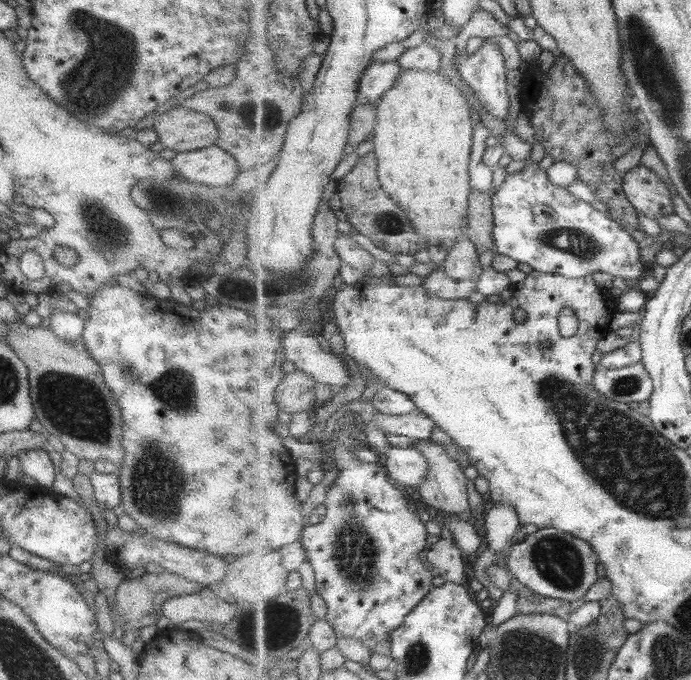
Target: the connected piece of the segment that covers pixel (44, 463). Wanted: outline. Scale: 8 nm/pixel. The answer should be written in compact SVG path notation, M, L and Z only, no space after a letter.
M47 448L23 450L16 454L20 458L20 473L32 477L38 486L51 488L55 484L56 468Z

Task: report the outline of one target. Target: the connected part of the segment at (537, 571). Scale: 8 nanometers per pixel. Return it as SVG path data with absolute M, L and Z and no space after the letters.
M554 527L540 529L534 534L527 534L521 542L514 544L512 552L508 557L508 569L514 574L524 587L530 587L532 591L541 594L543 597L564 599L577 606L588 591L594 588L594 585L600 581L600 554L594 550L594 546L582 538L576 538L571 532L564 532Z

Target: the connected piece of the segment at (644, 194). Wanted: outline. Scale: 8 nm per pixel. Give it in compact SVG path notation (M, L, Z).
M639 162L626 174L624 189L632 205L650 219L674 215L674 198L666 182Z

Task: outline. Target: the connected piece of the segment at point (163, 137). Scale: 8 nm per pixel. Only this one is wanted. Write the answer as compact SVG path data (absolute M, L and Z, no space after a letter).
M174 106L158 117L153 129L164 148L193 151L212 146L218 140L215 122L202 112Z

